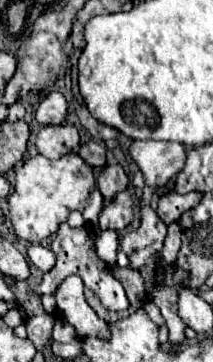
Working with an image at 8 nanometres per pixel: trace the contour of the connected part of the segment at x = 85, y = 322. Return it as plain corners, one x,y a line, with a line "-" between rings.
68,276
56,290
56,308
60,316
74,326
78,338
108,338
108,324
96,316
84,298
84,284
78,276

